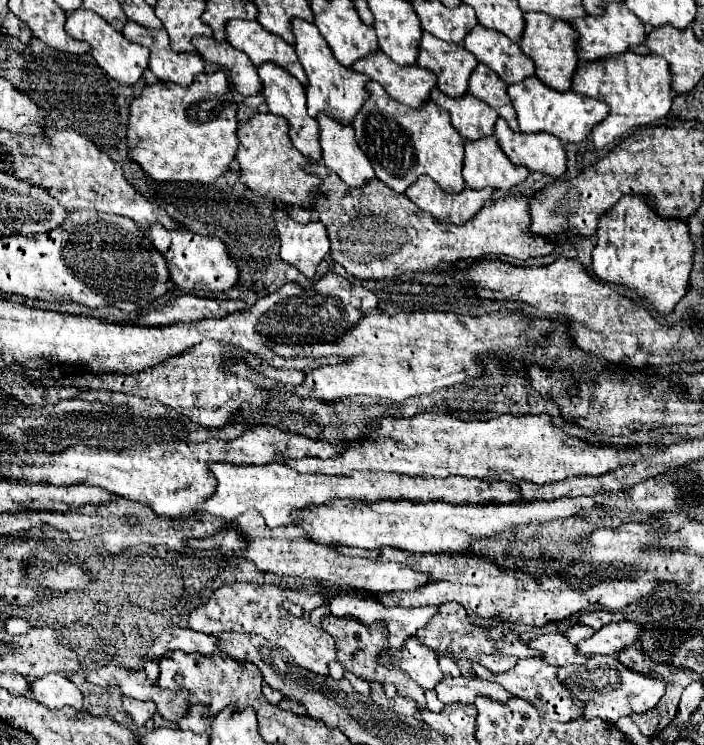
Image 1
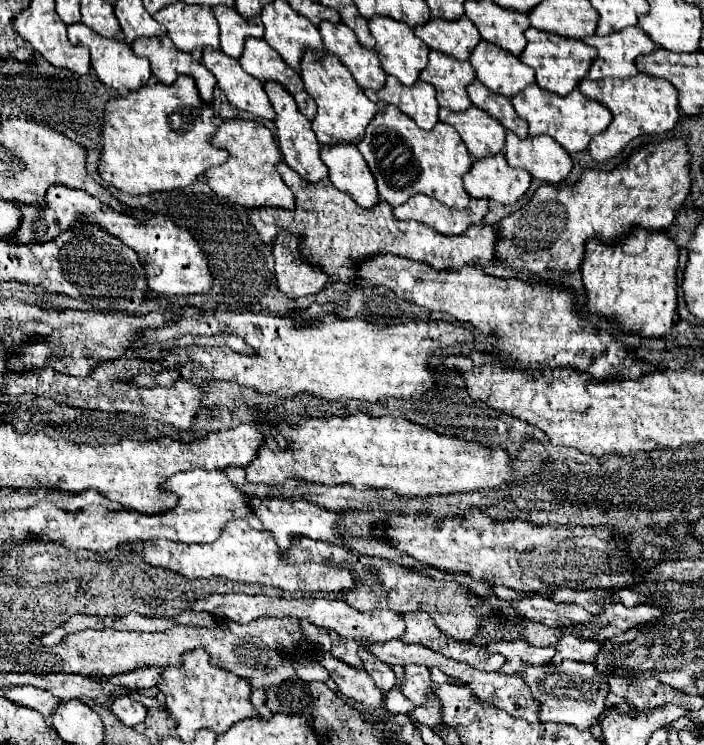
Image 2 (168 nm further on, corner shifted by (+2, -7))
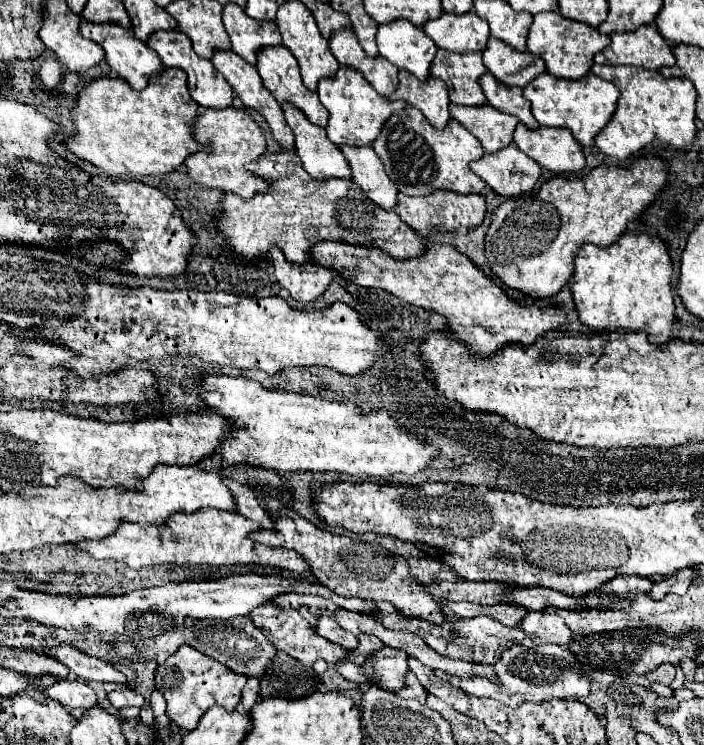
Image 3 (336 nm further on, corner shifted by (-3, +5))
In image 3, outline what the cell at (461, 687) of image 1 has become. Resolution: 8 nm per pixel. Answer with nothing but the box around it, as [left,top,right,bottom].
[364,648,410,692]

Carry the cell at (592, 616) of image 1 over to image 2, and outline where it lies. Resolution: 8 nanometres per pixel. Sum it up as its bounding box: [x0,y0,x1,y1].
[509,596,591,628]

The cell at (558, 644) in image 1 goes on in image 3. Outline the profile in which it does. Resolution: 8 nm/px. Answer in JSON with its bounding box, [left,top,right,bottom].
[422,616,528,664]

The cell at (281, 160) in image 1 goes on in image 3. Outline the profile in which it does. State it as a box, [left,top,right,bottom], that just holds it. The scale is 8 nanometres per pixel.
[184,106,272,198]

